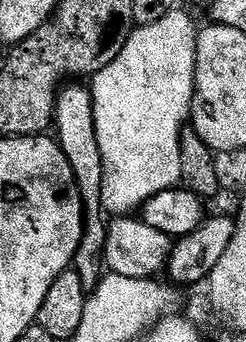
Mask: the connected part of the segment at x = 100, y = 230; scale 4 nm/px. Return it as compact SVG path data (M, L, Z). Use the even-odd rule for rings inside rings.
M87 88L70 90L68 101L64 101L64 99L57 100L54 125L55 128L60 128L58 144L61 154L66 158L67 168L74 174L74 185L79 192L80 200L85 206L88 206L84 210L84 237L80 240L80 246L76 248L74 272L77 273L81 281L95 283L102 276L102 254L106 236L106 221L100 218L101 210L96 208L96 206L100 205L100 152L96 142L92 98Z

